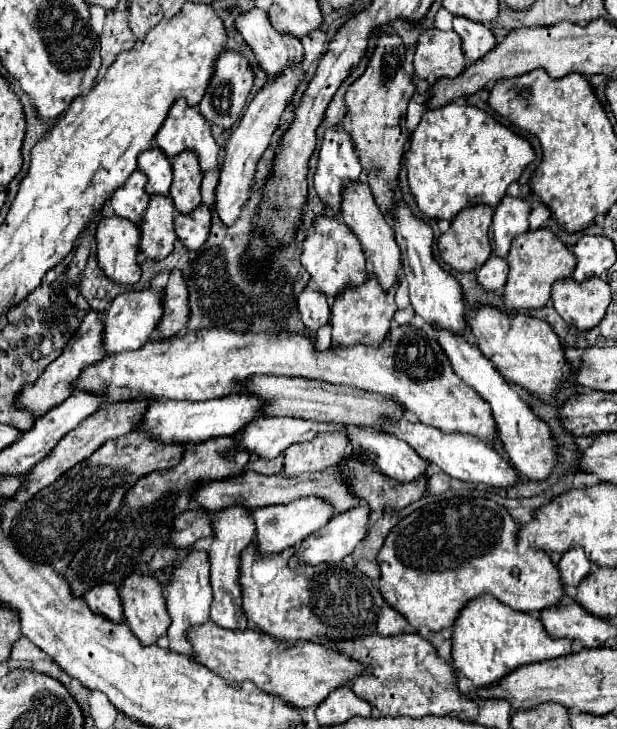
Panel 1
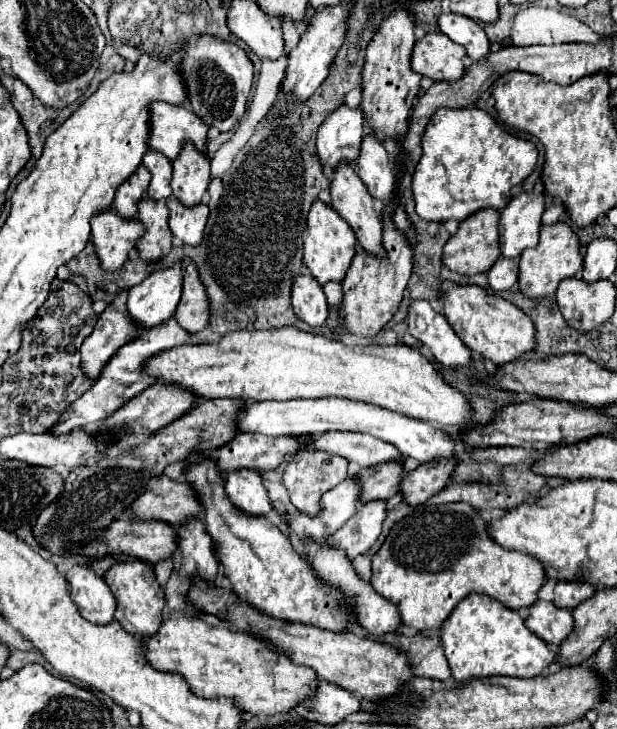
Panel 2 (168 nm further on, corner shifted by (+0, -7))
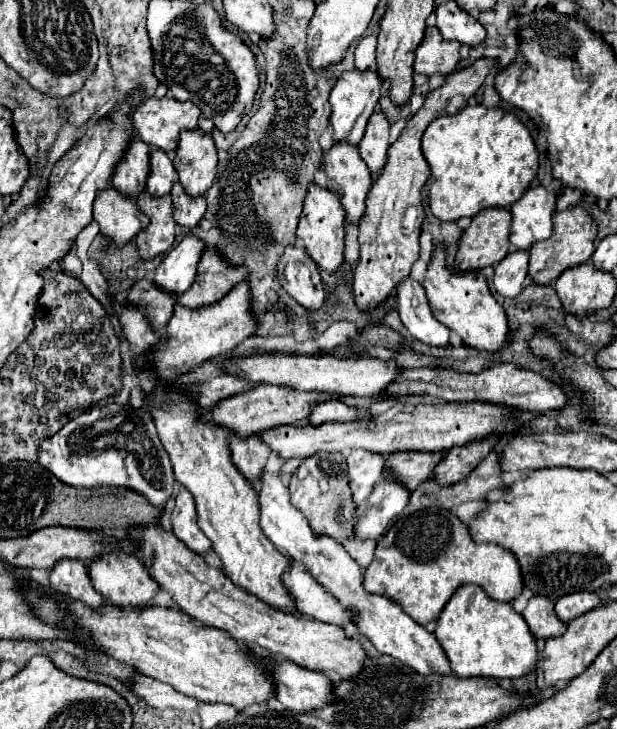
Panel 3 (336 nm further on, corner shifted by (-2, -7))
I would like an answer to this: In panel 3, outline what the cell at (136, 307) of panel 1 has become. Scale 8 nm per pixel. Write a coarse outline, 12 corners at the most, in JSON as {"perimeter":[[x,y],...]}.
{"perimeter":[[186,235],[154,271],[180,297],[192,287],[204,243]]}

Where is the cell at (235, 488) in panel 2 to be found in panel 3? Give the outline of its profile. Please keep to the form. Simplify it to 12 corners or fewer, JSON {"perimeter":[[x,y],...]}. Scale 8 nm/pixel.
{"perimeter":[[230,437],[232,461],[248,483],[270,455],[258,437]]}

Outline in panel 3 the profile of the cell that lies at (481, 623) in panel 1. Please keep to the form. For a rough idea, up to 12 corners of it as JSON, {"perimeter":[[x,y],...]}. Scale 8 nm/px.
{"perimeter":[[462,585],[434,635],[458,677],[536,671],[510,603]]}

